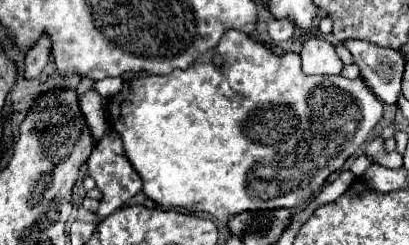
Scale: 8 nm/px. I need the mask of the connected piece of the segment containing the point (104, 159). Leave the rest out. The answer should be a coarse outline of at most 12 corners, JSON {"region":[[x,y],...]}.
{"region":[[113,130],[93,148],[89,176],[103,192],[97,220],[141,192]]}

